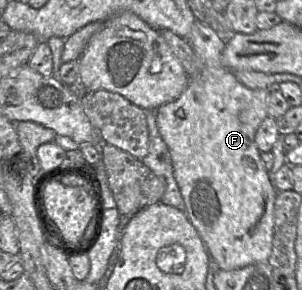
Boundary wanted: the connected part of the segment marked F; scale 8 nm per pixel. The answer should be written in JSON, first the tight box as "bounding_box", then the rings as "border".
{"bounding_box":[156,20,278,270],"border":[[[197,20],[192,26],[191,33],[188,38],[193,50],[200,57],[204,64],[204,69],[199,76],[191,77],[187,88],[173,102],[161,105],[156,111],[156,122],[158,130],[168,146],[171,156],[171,162],[174,172],[174,177],[183,197],[186,211],[190,222],[196,228],[200,235],[207,254],[211,254],[216,261],[219,269],[236,270],[244,268],[248,265],[268,262],[272,252],[273,235],[274,235],[274,207],[275,200],[278,195],[278,190],[272,183],[269,172],[266,170],[261,158],[261,152],[255,142],[256,132],[262,121],[268,116],[267,99],[270,93],[268,89],[250,89],[244,86],[235,76],[234,71],[226,68],[222,63],[222,53],[225,49],[226,40],[222,38],[215,30]]]}

